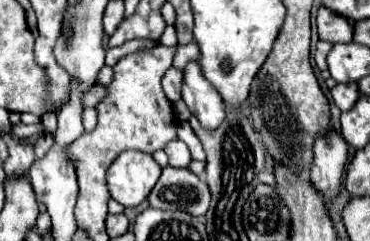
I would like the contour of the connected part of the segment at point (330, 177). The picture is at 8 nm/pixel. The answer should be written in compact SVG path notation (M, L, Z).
M337 131L315 137L311 181L323 197L335 197L341 185L341 175L347 163L349 145Z

